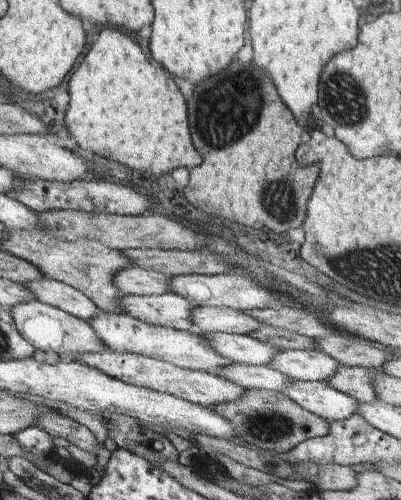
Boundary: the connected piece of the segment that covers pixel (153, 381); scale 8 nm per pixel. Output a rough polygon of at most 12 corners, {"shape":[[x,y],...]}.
{"shape":[[107,350],[74,359],[202,406],[245,391],[216,374]]}

